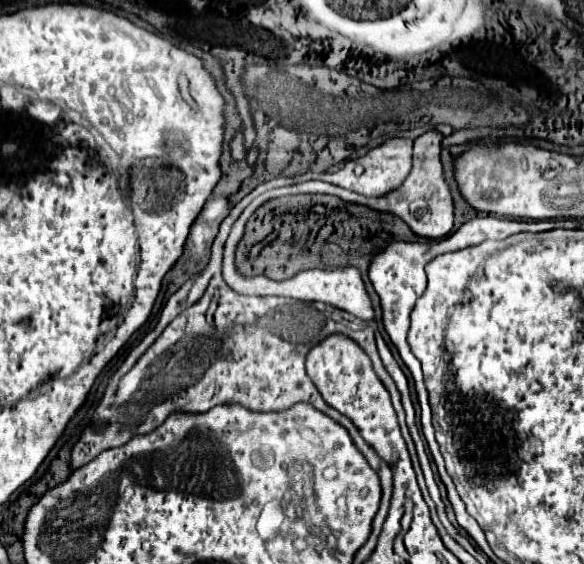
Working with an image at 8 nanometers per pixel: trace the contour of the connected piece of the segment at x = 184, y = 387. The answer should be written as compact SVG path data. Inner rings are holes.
M245 196L241 202L233 206L231 214L223 220L219 228L219 234L213 242L211 262L209 262L209 266L213 266L213 278L211 272L205 270L193 276L191 280L187 280L163 306L156 327L131 349L120 368L111 377L121 378L119 388L115 392L115 400L111 408L107 408L105 412L101 412L100 401L93 415L93 418L99 422L107 422L107 424L103 428L87 428L83 432L81 440L71 448L69 468L71 472L75 472L87 462L91 462L95 456L99 456L103 450L123 446L135 434L149 434L175 412L203 414L219 404L241 404L251 412L283 412L299 402L305 402L321 410L323 414L331 416L343 428L347 428L353 444L367 458L369 466L379 474L383 496L381 496L379 512L373 520L373 530L369 534L373 536L373 542L377 542L383 516L387 512L389 498L391 498L391 470L387 462L379 460L379 456L363 442L363 438L359 438L359 432L355 430L351 420L343 418L337 410L331 410L331 406L323 402L319 390L315 388L315 384L311 382L305 370L307 352L311 348L295 348L295 342L291 338L279 338L279 334L269 330L267 316L273 316L275 312L283 310L283 306L293 302L267 300L267 296L245 296L231 290L221 278L219 270L221 270L225 240L231 232L231 226L247 208L247 204L249 204L249 196Z

